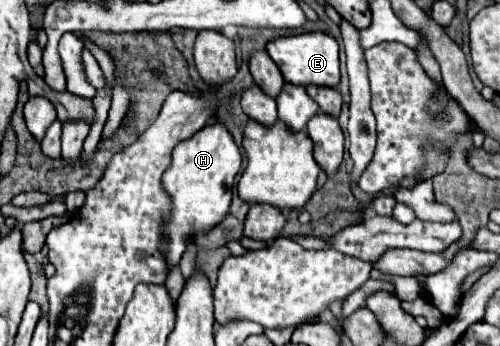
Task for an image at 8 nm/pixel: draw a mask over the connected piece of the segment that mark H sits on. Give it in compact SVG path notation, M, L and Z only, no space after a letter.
M218 119L212 125L206 125L190 141L180 141L172 153L172 165L162 177L164 189L172 195L172 215L164 229L170 239L166 249L168 267L178 265L184 253L186 237L194 237L196 231L206 231L212 225L218 225L222 217L228 213L232 201L232 183L242 167L242 153L234 143L226 125Z

